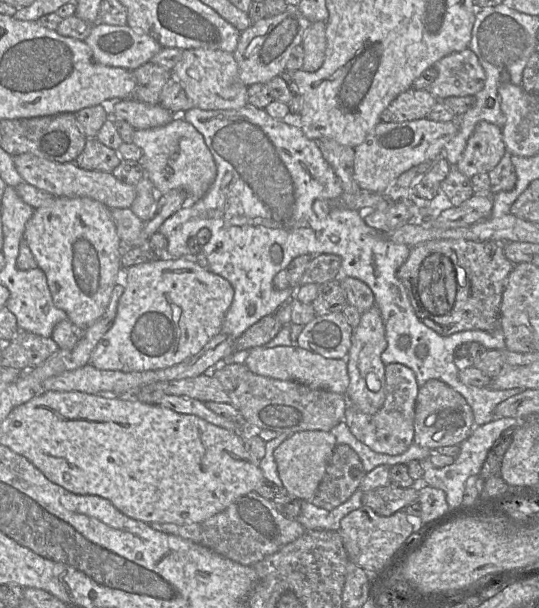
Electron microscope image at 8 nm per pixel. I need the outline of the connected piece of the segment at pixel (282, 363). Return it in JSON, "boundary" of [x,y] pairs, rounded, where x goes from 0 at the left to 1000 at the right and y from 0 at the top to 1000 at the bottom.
{"boundary":[[[490,569],[464,574],[455,594],[471,615],[523,627],[545,627],[575,638],[599,640],[640,650],[647,635],[642,590],[607,590],[562,572],[518,569],[495,574]]]}

